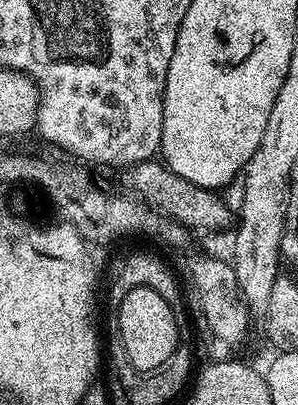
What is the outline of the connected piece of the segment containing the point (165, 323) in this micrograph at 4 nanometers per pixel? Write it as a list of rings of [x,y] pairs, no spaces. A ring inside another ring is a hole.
[[[133,288],[128,294],[118,299],[119,306],[119,342],[123,345],[123,355],[127,363],[140,375],[150,370],[161,368],[169,356],[181,344],[181,331],[177,320],[173,320],[173,308],[165,304],[158,292],[153,288]]]

